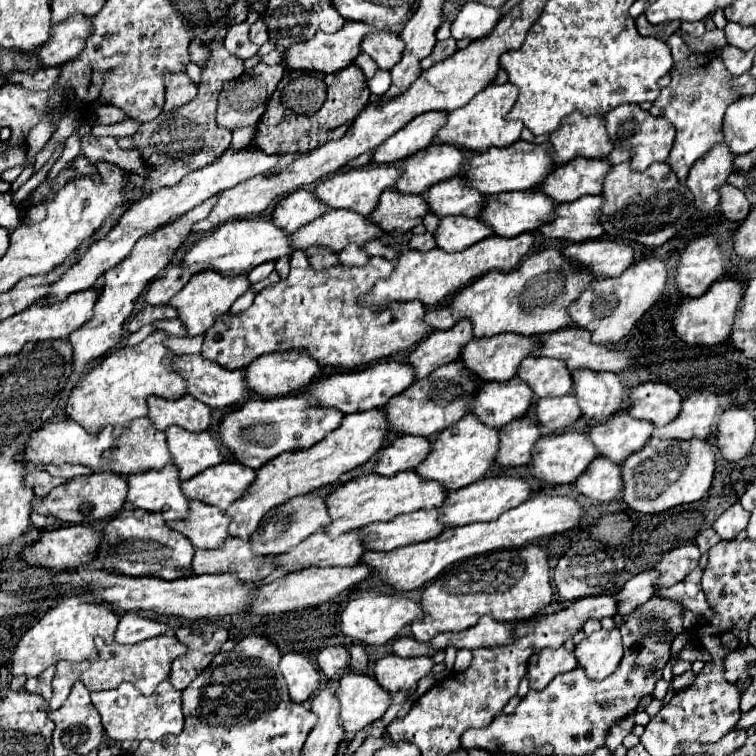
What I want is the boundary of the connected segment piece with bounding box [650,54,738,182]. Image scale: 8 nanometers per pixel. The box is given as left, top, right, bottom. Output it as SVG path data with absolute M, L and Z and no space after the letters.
M692 54L684 62L676 64L670 74L672 74L672 82L670 86L660 90L660 96L654 100L650 114L662 116L676 126L676 140L670 150L668 164L672 172L678 176L678 180L684 182L690 166L700 156L704 156L714 144L722 142L720 128L722 128L724 112L738 96L730 88L732 74L724 68L718 56Z

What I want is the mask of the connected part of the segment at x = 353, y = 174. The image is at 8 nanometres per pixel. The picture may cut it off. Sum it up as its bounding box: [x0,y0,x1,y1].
[314,166,400,216]

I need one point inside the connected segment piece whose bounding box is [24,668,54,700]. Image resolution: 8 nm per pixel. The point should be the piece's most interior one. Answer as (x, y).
(40, 685)

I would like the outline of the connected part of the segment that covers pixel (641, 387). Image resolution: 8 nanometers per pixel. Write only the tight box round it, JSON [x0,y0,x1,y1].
[626,382,682,426]

